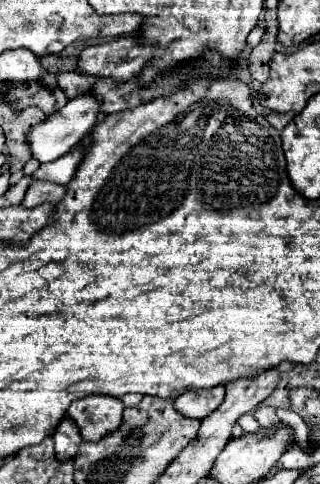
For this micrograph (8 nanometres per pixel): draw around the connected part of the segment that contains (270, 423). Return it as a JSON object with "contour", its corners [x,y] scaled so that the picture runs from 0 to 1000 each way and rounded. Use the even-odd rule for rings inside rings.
{"contour":[[[809,837],[809,845],[797,845],[791,862],[809,870],[816,882],[859,882],[859,878],[872,878],[872,862],[859,857],[859,845],[853,841]]]}

